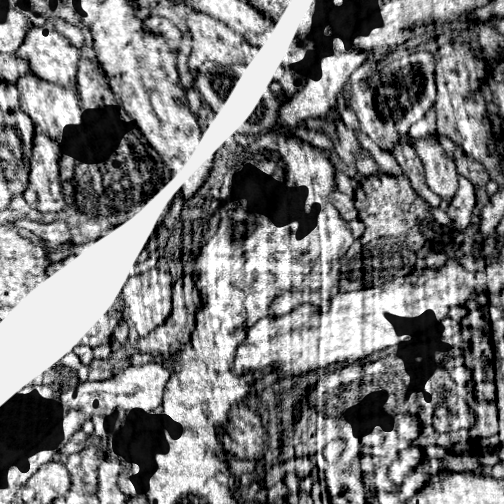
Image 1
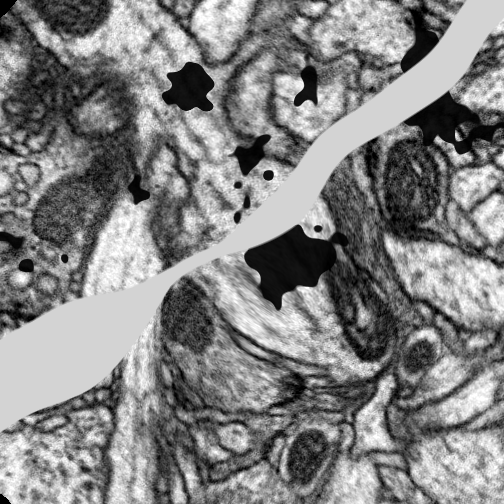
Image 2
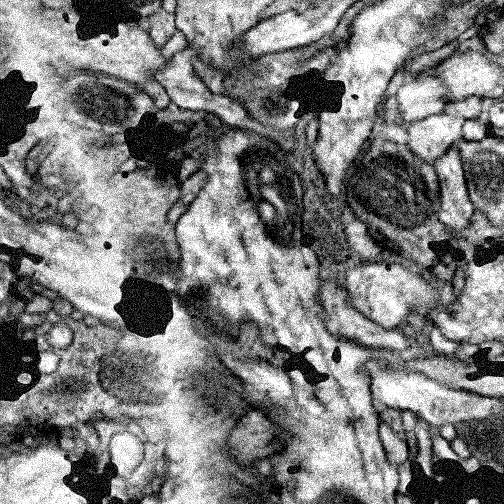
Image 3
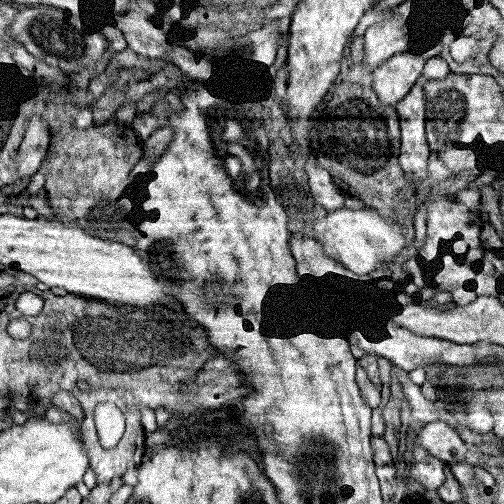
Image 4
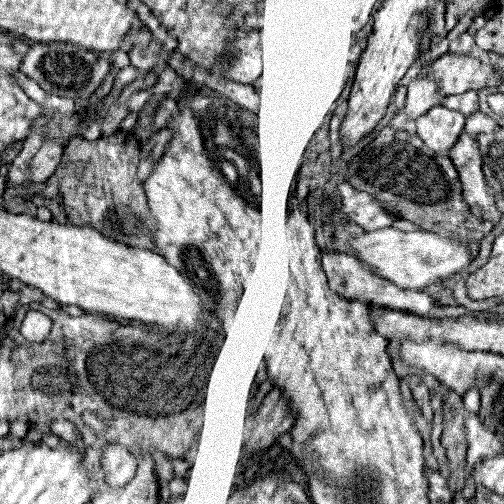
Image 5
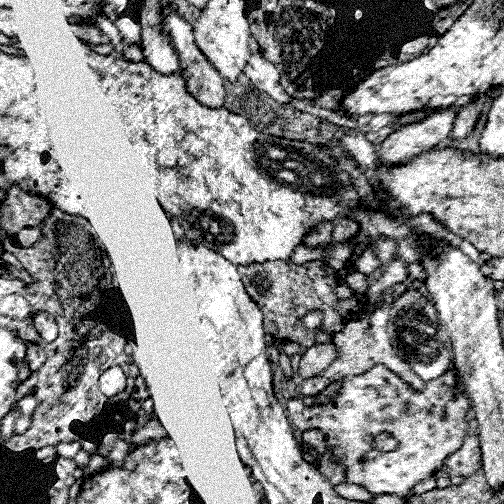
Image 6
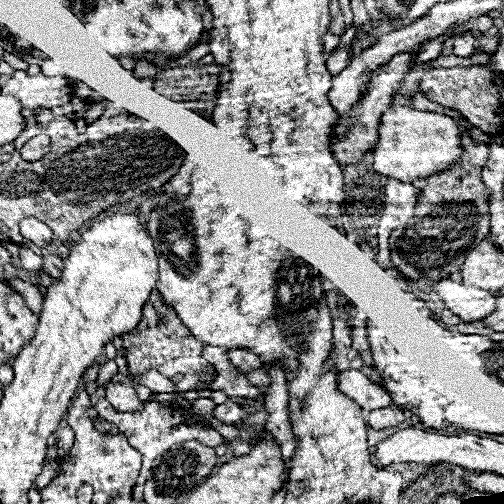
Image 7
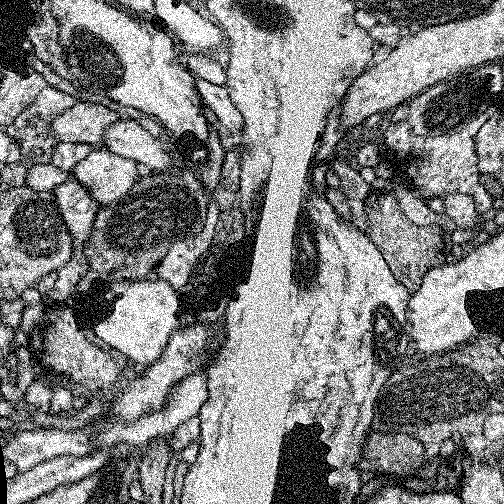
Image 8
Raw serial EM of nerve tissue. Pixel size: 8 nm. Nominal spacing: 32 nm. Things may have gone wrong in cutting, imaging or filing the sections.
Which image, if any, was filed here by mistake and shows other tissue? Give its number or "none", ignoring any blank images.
none

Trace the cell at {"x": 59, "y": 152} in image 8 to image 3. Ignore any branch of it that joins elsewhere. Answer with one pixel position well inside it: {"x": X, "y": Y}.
{"x": 470, "y": 108}

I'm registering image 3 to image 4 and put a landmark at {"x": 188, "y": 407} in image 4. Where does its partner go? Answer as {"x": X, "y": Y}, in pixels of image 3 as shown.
{"x": 218, "y": 466}

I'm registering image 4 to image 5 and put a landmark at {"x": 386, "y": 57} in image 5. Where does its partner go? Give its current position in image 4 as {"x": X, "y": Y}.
{"x": 333, "y": 5}

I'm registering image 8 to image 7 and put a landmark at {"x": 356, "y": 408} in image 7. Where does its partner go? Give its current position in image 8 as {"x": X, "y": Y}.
{"x": 234, "y": 98}

